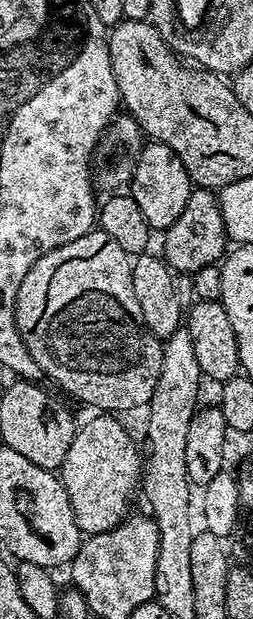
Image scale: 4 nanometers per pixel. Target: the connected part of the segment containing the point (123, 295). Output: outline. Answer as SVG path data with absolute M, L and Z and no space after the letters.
M96 227L91 233L74 239L74 243L66 243L62 247L42 255L42 259L38 259L38 263L34 263L34 267L30 267L30 271L26 271L26 279L22 279L22 287L18 287L18 299L16 300L18 331L22 335L26 347L30 347L30 355L34 355L34 363L38 363L41 374L45 378L53 377L70 396L77 397L78 400L85 401L88 405L93 405L96 408L93 410L107 411L112 415L124 415L127 409L143 410L152 400L154 387L158 387L158 375L162 375L164 346L161 338L155 337L144 326L142 307L138 307L138 299L134 295L132 262L133 258L130 254L122 251L122 247L118 247L118 243L114 243L114 239L110 239L110 235L106 235L103 229Z

